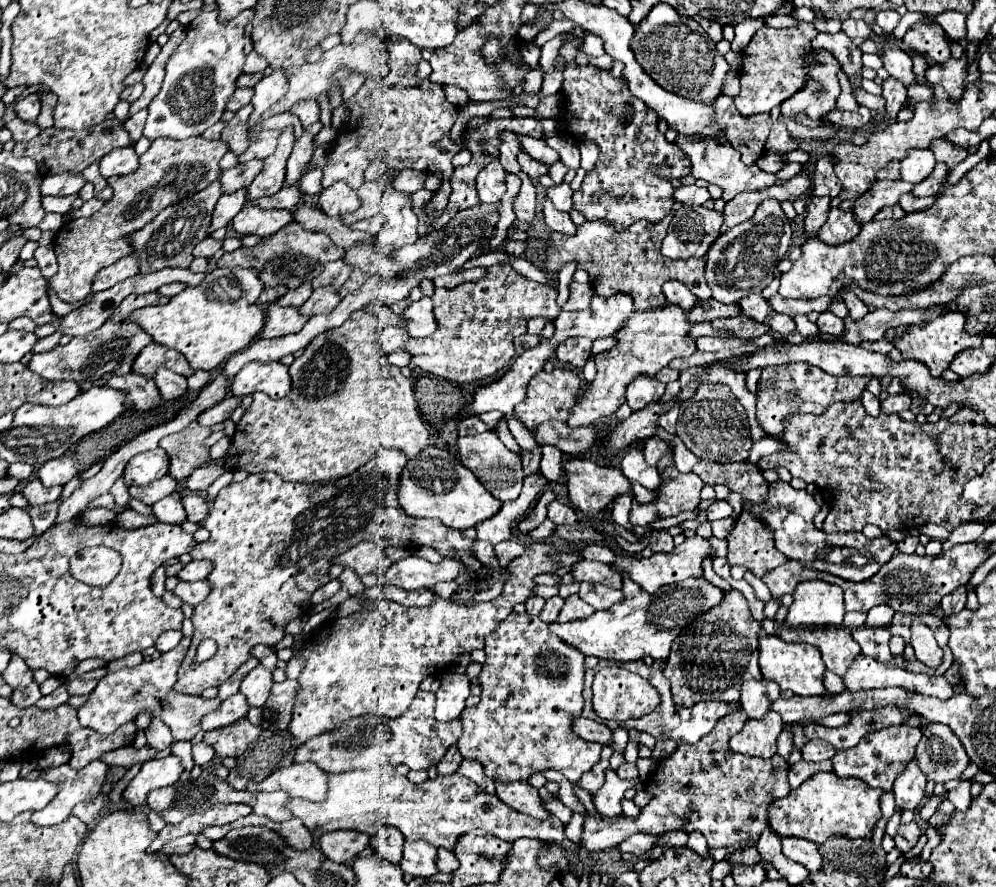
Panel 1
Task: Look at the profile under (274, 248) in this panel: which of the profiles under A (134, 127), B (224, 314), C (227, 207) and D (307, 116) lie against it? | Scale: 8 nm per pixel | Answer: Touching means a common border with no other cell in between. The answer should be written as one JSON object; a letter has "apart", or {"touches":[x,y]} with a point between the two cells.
{"A":"apart","B":{"touches":[246,268]},"C":"apart","D":"apart"}

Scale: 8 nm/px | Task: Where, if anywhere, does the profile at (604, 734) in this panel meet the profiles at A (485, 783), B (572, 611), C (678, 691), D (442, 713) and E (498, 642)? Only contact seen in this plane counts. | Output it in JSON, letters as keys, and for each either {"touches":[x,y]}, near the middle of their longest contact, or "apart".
{"A":"apart","B":"apart","C":"apart","D":"apart","E":{"touches":[580,736]}}

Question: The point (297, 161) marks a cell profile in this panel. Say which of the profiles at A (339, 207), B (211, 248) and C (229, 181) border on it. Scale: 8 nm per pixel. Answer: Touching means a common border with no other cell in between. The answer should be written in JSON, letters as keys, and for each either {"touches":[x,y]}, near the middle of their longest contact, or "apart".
{"A":"apart","B":"apart","C":"apart"}

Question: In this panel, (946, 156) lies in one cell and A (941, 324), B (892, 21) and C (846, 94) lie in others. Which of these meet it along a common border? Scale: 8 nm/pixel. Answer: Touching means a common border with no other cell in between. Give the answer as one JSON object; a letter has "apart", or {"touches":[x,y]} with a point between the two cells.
{"A":"apart","B":"apart","C":"apart"}

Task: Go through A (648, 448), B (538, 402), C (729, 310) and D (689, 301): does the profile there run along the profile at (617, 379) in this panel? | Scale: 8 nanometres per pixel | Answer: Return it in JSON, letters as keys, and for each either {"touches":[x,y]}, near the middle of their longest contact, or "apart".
{"A":"apart","B":{"touches":[573,406]},"C":{"touches":[687,320]},"D":{"touches":[677,305]}}

